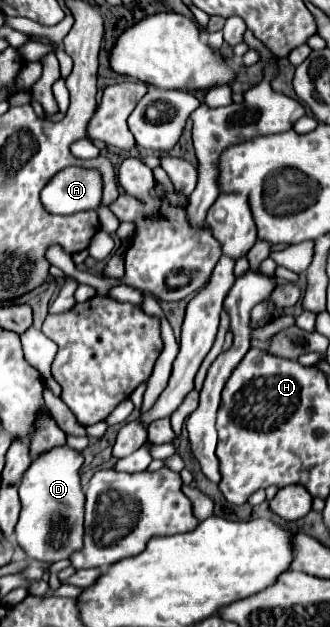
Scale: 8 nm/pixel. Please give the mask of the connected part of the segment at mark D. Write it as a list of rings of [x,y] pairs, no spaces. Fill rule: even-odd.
[[[68,445],[52,447],[50,451],[36,455],[32,459],[32,465],[22,477],[20,483],[20,521],[16,525],[16,543],[26,553],[28,559],[44,561],[44,563],[56,563],[62,559],[68,559],[72,553],[80,551],[84,547],[84,491],[80,485],[80,467],[84,463],[84,455],[76,449],[70,449]],[[64,517],[70,527],[68,541],[62,547],[54,547],[50,541],[50,527],[52,521]]]

